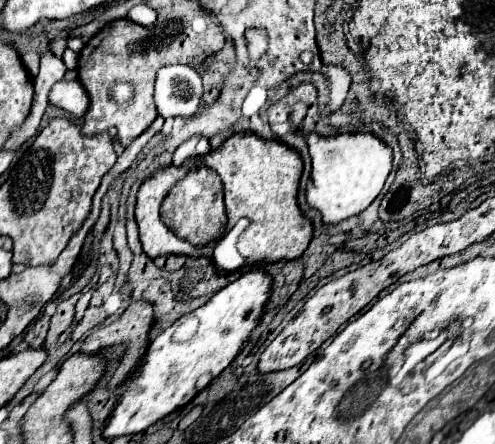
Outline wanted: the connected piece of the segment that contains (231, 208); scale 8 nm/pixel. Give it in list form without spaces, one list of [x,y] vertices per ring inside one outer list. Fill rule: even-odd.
[[[242,131],[230,135],[218,149],[204,155],[202,163],[218,171],[224,183],[228,227],[234,227],[240,217],[248,217],[258,225],[258,251],[250,257],[250,263],[274,263],[280,259],[290,261],[304,253],[312,239],[312,221],[302,215],[296,199],[302,175],[302,159],[296,149],[282,141],[268,141],[252,131]]]

